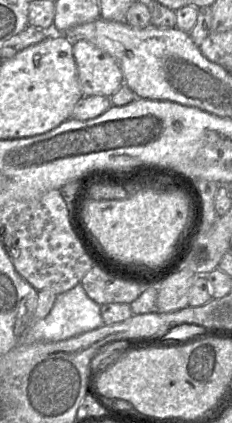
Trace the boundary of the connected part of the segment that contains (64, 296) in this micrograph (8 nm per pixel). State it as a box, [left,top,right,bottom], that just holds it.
[20,283,104,343]

